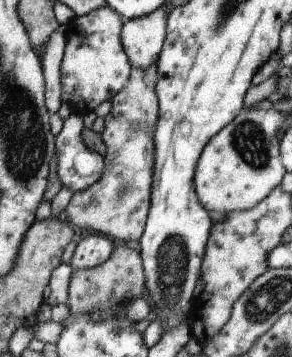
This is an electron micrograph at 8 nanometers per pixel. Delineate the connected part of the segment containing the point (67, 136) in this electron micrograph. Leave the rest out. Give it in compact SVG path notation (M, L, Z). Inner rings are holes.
M71 110L69 115L63 119L60 132L54 136L54 160L57 162L57 176L61 186L66 185L75 193L89 188L95 181L98 181L103 170L103 157L97 154L96 151L84 146L80 139L83 118L80 114Z

